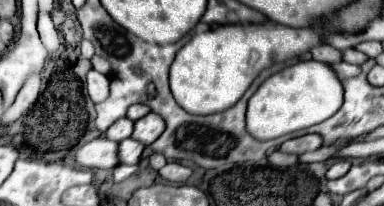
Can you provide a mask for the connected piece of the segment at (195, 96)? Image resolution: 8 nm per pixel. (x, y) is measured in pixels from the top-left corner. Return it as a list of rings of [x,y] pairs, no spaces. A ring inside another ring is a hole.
[[[276,23],[226,25],[194,35],[170,65],[170,91],[176,103],[194,115],[210,115],[230,109],[250,87],[256,75],[272,63],[296,57],[320,45],[316,29],[292,29]]]

